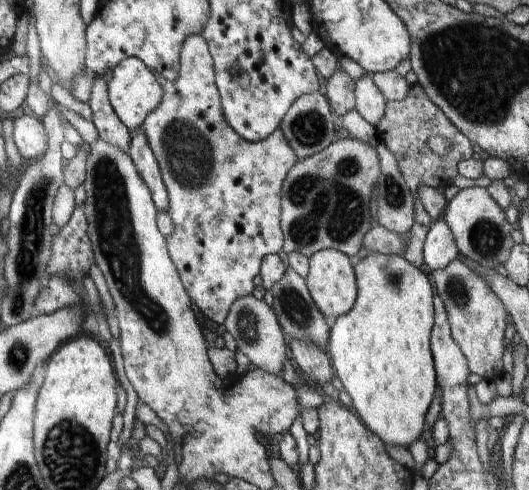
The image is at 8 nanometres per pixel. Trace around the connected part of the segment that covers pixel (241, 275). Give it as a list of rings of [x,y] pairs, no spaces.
[[[201,35],[189,36],[183,43],[180,54],[180,69],[178,70],[177,78],[174,79],[173,82],[169,82],[166,78],[163,78],[157,70],[151,70],[151,72],[153,72],[157,82],[161,84],[161,88],[163,88],[165,94],[163,94],[163,100],[161,100],[161,104],[157,106],[157,110],[153,110],[151,114],[147,114],[147,118],[145,118],[139,130],[143,130],[143,134],[145,134],[145,138],[147,138],[147,146],[151,148],[153,156],[157,159],[163,184],[168,192],[168,213],[171,220],[173,220],[175,230],[173,230],[173,236],[171,236],[169,240],[166,240],[166,245],[173,264],[180,274],[181,282],[187,294],[189,294],[189,298],[191,298],[192,302],[197,304],[199,310],[201,310],[207,318],[211,318],[211,320],[217,322],[217,324],[223,324],[233,302],[235,302],[237,298],[251,295],[253,290],[255,290],[256,286],[253,285],[253,278],[260,274],[260,266],[263,258],[267,255],[283,255],[282,248],[284,238],[280,227],[280,192],[285,177],[289,174],[289,170],[295,166],[298,158],[295,156],[295,152],[291,150],[289,144],[287,144],[287,139],[283,132],[281,132],[281,129],[275,130],[271,136],[268,136],[265,140],[261,140],[259,144],[253,144],[248,140],[242,139],[241,136],[227,124],[215,82],[213,59],[211,58],[211,54],[209,54],[208,44]]]

